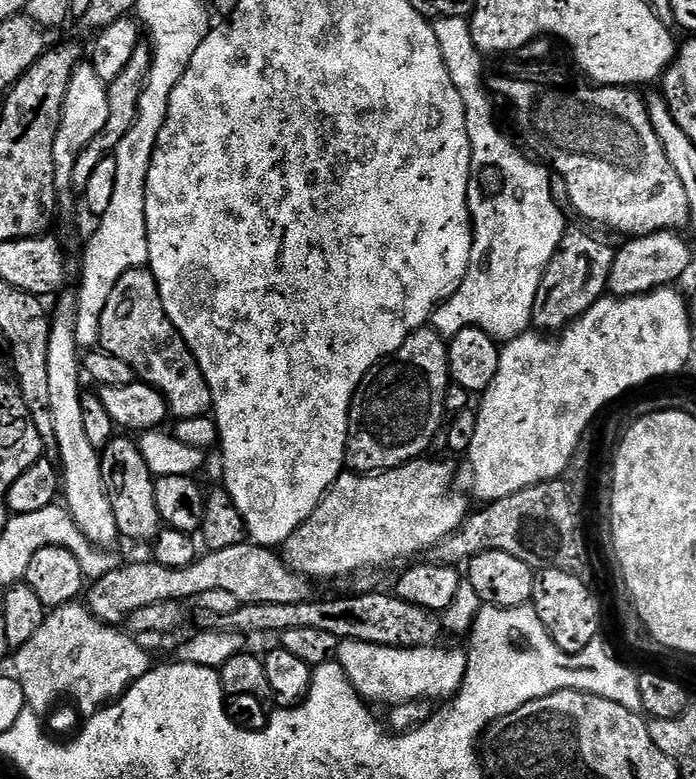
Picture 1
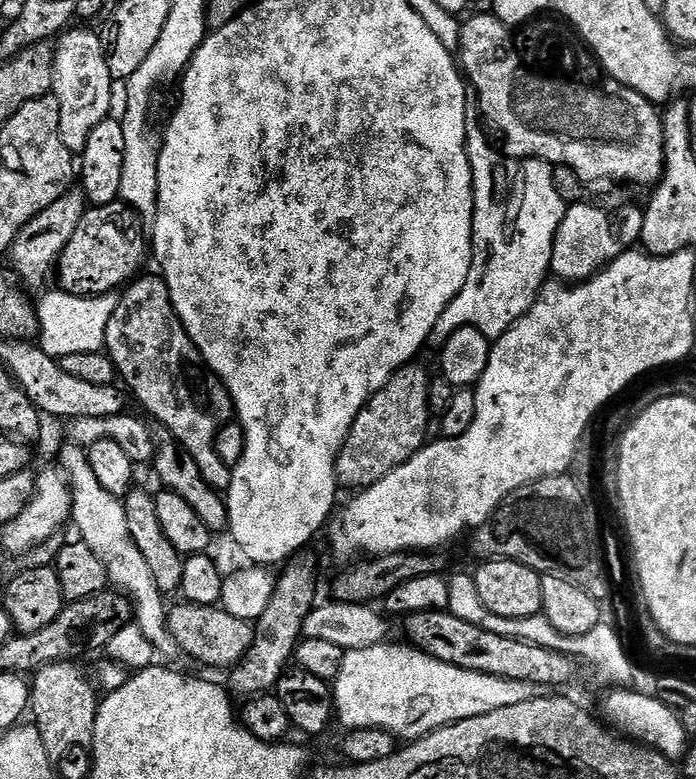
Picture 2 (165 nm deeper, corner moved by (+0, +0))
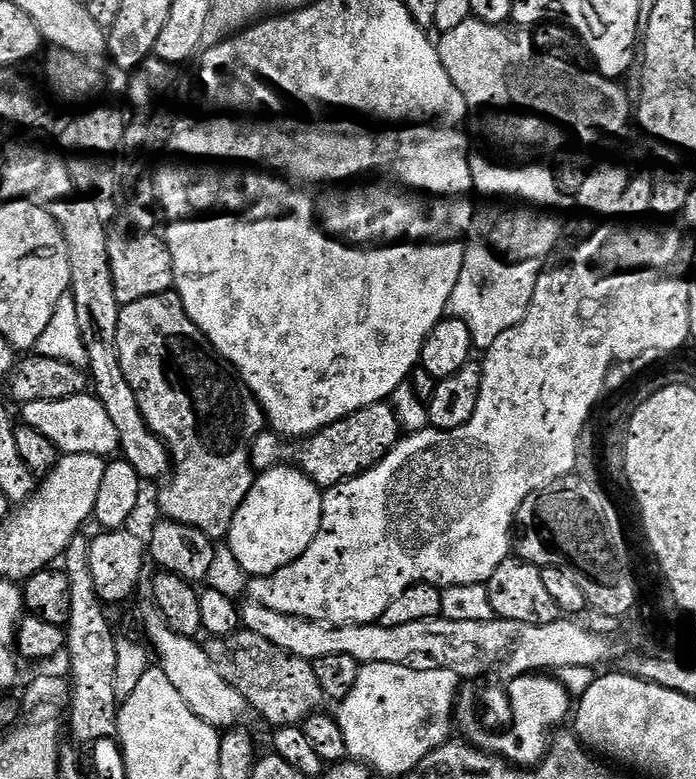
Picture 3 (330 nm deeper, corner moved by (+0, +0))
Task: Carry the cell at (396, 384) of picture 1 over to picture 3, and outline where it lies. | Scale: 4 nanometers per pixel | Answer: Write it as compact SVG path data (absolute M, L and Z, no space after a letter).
M385 402L366 406L345 420L326 426L321 432L289 442L283 436L277 436L271 430L260 433L260 437L252 444L252 467L257 473L269 472L272 468L292 466L306 473L321 490L327 490L353 480L368 472L386 454L392 452L392 447L402 438L402 429L396 411L391 403Z

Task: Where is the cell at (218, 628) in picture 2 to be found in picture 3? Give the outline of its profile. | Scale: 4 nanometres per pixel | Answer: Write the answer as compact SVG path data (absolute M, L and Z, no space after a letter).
M247 630L235 632L233 636L218 636L209 639L206 647L210 662L214 662L214 666L218 666L218 674L222 674L222 678L226 678L226 682L230 686L234 686L234 690L238 690L238 694L242 694L242 698L246 698L249 709L255 715L257 712L262 719L269 720L272 726L276 728L285 728L291 724L300 726L303 725L307 716L317 715L321 711L320 703L325 703L326 697L322 686L318 686L318 674L314 674L309 661L298 658L294 654L266 642L266 638Z

